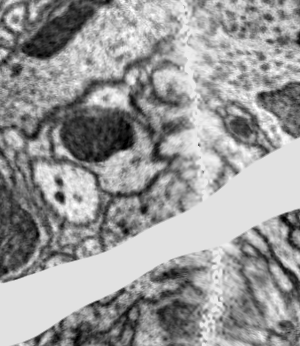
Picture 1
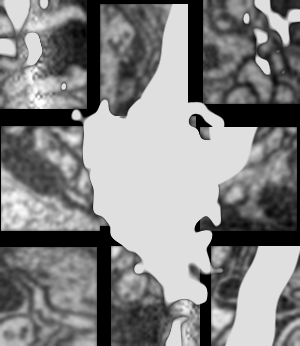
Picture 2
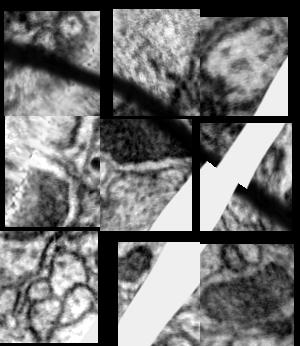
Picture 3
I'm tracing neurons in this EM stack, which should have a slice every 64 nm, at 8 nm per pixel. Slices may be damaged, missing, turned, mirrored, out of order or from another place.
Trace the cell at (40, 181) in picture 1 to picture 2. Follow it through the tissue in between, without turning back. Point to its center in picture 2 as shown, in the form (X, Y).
(12, 333)

